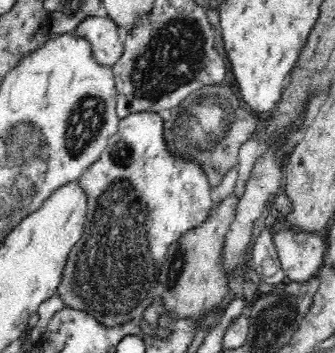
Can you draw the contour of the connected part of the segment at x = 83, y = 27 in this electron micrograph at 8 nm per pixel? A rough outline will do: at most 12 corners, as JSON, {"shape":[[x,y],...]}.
{"shape":[[83,17],[71,34],[112,67],[123,53],[109,17]]}

